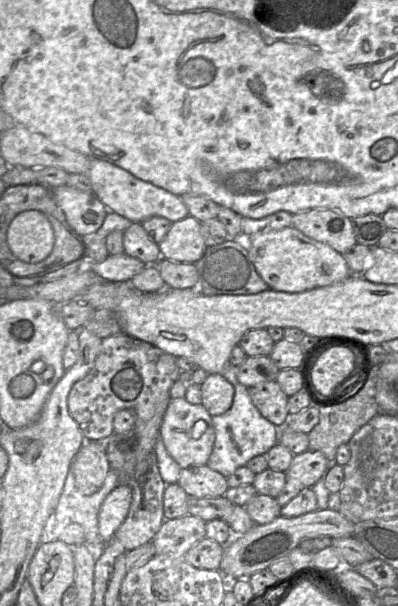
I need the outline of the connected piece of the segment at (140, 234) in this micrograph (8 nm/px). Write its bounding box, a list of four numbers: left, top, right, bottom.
[123,223,161,265]

